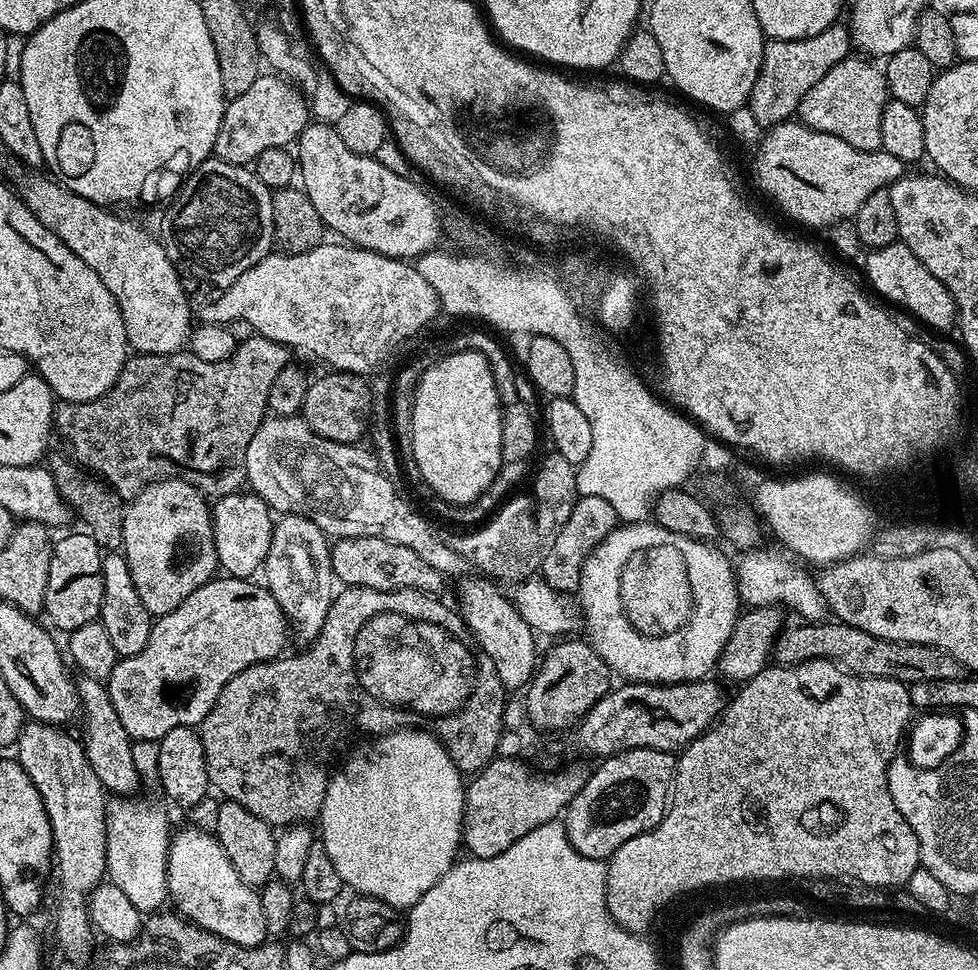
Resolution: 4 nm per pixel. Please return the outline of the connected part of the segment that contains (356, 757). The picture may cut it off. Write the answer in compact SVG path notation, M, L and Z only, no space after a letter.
M405 726L395 730L389 730L377 735L369 744L364 744L340 769L331 773L328 785L326 786L326 798L322 802L322 810L318 817L320 832L318 828L319 843L324 845L326 854L330 854L330 862L334 862L334 870L338 870L338 878L342 878L345 889L361 896L369 896L372 899L381 900L397 910L407 910L413 908L450 870L453 864L457 863L458 857L462 852L462 841L464 838L464 790L466 787L465 777L456 769L456 763L450 758L450 754L444 749L444 744L438 736L433 736L427 730L421 730L415 726Z

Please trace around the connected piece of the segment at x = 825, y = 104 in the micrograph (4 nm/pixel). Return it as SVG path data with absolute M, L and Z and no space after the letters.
M850 54L838 62L838 66L826 70L826 74L822 74L822 82L806 90L798 109L799 123L819 132L834 134L834 138L842 138L858 150L881 151L882 110L888 105L890 97L883 71L871 63L875 64L871 59Z

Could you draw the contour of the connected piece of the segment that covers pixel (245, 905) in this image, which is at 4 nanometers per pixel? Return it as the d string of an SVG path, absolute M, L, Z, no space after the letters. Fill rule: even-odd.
M191 827L175 833L168 845L168 894L171 903L176 903L175 911L231 944L256 948L265 943L270 935L257 889L238 878L238 870L211 831Z

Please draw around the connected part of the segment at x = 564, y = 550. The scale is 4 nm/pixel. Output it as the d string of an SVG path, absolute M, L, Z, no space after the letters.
M580 496L574 510L570 510L570 518L566 518L562 530L558 530L554 542L545 552L539 575L554 590L575 593L580 587L580 575L586 558L617 526L614 506L610 506L610 502L593 496Z

